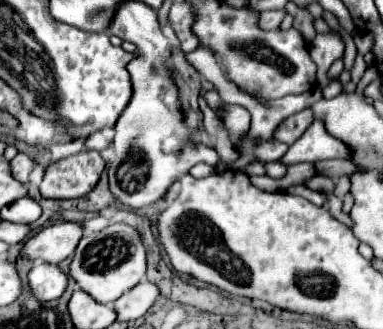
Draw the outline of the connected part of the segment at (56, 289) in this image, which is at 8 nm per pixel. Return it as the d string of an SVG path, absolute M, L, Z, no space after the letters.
M36 263L28 273L28 285L32 295L46 303L58 299L64 293L68 285L68 275L64 275L56 265Z

